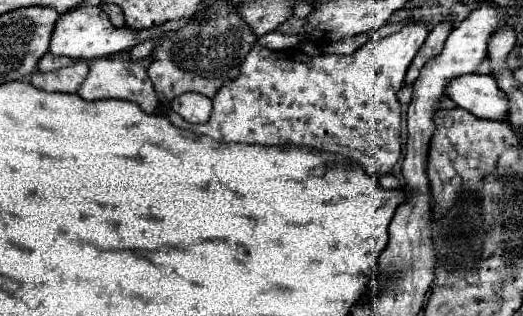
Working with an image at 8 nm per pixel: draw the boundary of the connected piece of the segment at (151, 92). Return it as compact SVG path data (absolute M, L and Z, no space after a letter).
M149 57L133 61L133 59L97 59L89 65L89 75L83 81L81 89L77 91L87 101L97 99L125 99L137 103L145 113L157 113L159 99L155 87L147 75L147 65L151 63Z

